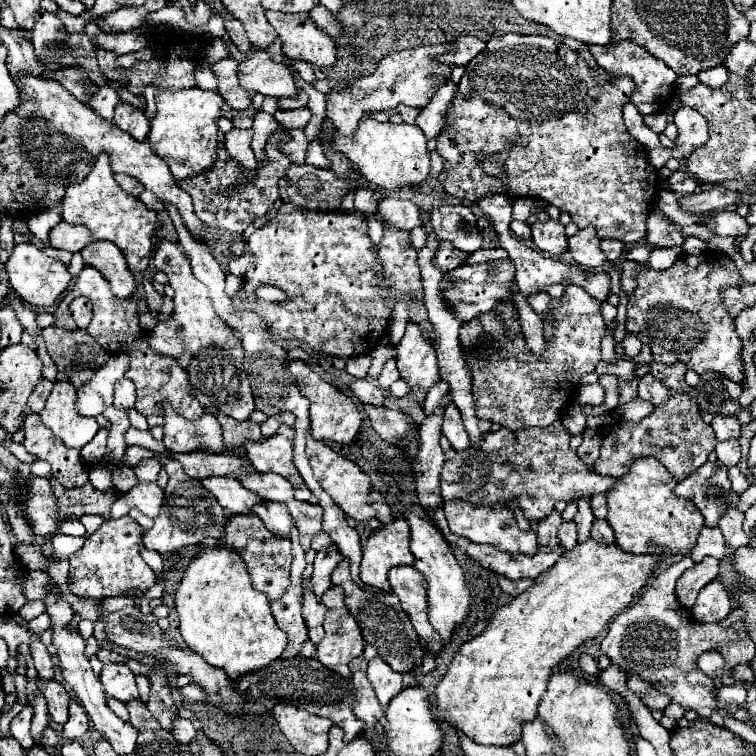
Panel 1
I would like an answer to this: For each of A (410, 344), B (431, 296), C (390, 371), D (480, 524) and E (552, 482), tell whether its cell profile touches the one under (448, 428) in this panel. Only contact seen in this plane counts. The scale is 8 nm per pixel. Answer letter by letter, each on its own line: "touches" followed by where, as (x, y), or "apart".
A: apart
B: touches (463, 422)
C: apart
D: apart
E: touches (454, 447)

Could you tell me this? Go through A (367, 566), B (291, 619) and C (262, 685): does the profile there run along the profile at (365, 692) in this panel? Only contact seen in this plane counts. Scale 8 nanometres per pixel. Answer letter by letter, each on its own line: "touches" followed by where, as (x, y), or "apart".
A: apart
B: apart
C: touches (352, 705)

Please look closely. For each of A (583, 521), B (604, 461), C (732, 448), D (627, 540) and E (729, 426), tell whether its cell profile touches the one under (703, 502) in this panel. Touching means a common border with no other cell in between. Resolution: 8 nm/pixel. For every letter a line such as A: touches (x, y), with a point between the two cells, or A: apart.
A: apart
B: touches (692, 471)
C: touches (723, 463)
D: touches (691, 501)
E: apart

